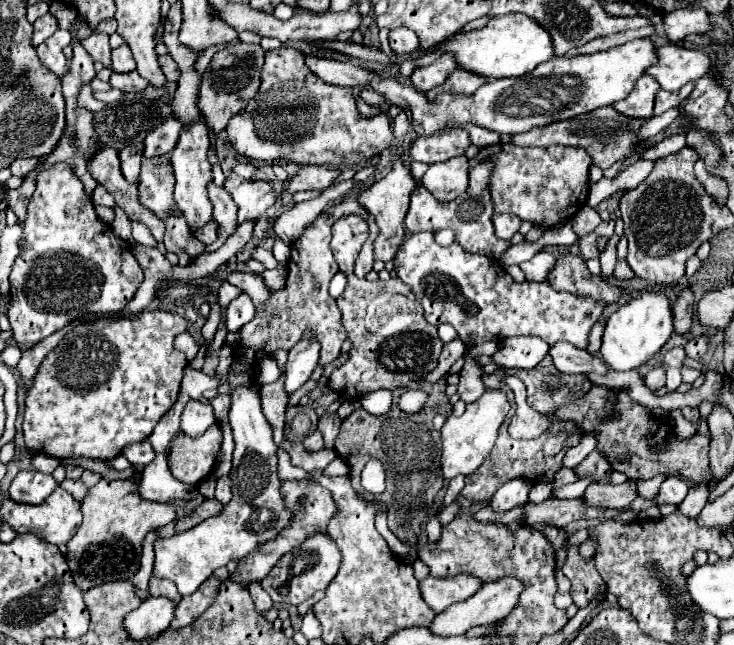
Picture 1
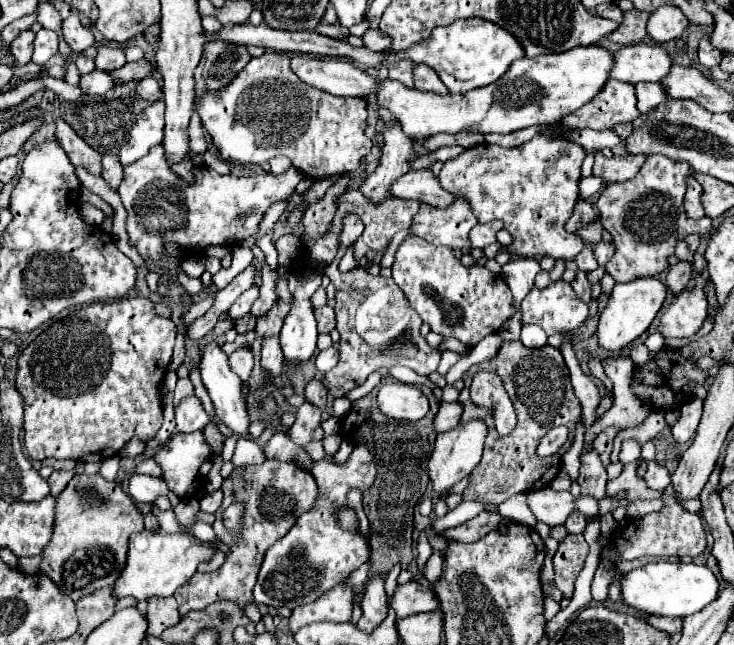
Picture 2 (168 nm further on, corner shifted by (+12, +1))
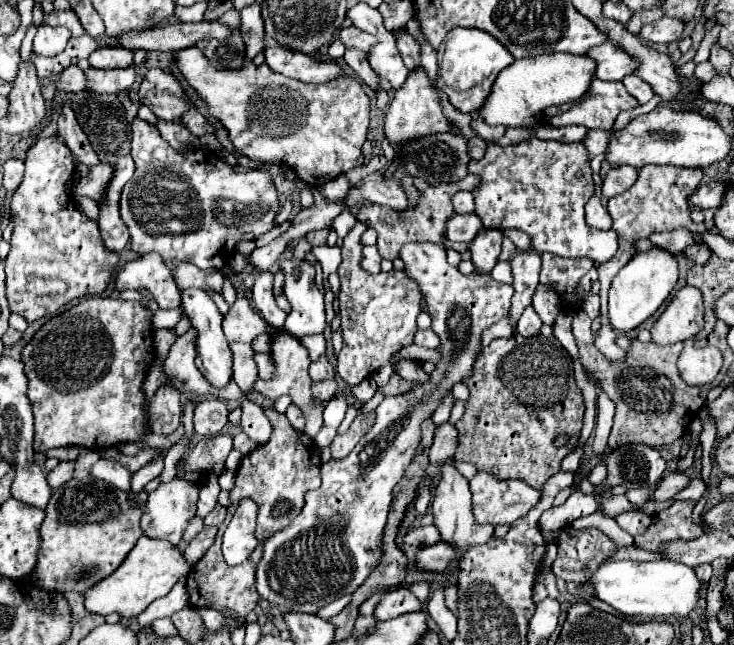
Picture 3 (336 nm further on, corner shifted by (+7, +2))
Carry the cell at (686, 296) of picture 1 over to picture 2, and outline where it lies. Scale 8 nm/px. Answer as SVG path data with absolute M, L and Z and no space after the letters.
M680 261L678 265L670 267L670 271L666 275L666 285L674 295L680 295L686 289L686 285L690 281L690 271L692 271L692 265L686 261Z

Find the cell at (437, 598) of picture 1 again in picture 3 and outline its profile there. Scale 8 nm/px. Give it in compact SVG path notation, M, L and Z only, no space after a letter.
M401 588L401 590L389 590L387 594L383 594L379 604L375 606L373 616L377 620L391 620L401 614L419 612L419 610L421 610L421 602L417 600L417 596L413 592Z

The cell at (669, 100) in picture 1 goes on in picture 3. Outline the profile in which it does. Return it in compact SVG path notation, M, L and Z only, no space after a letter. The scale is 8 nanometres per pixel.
M625 76L623 78L623 86L625 86L625 90L631 94L631 96L635 96L637 100L639 100L639 104L645 104L645 102L649 102L651 98L653 98L653 88L647 84L647 82L643 82L641 78L637 78L637 76Z

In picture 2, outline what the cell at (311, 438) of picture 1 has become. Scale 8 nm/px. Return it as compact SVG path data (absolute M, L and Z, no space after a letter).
M304 403L296 411L296 423L290 427L288 435L300 447L304 447L310 441L322 441L324 439L324 431L322 431L320 423L322 423L320 409L312 407L310 403Z

